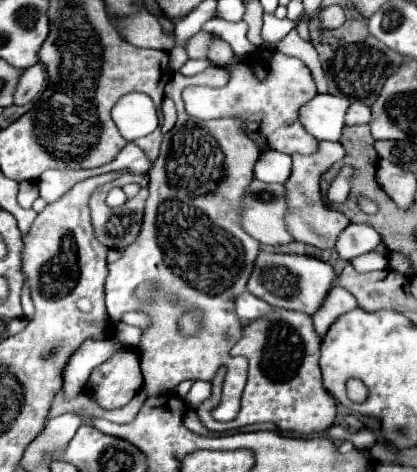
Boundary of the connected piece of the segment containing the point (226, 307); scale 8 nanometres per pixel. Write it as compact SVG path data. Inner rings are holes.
M209 66L207 70L195 76L181 76L175 74L169 84L165 86L165 96L171 98L177 106L179 120L163 136L159 158L155 160L149 174L149 198L147 198L147 212L143 218L143 230L139 238L123 250L121 258L111 262L109 276L105 282L105 302L107 312L115 320L121 318L125 312L141 312L149 310L147 316L151 318L151 326L143 328L141 340L135 346L139 350L141 372L143 372L143 390L151 396L163 396L175 390L175 386L183 380L211 380L219 366L225 364L229 358L229 348L241 338L239 318L235 314L233 298L245 292L247 278L253 270L253 260L259 252L259 242L245 234L239 224L235 222L237 210L241 206L241 198L245 194L245 186L253 180L253 166L261 154L259 144L253 142L245 134L245 126L239 118L219 118L219 120L199 120L185 112L181 92L187 86L209 86L209 88L223 88L231 78L229 68L225 66ZM145 280L157 280L163 286L159 300L153 306L145 306L133 298L133 288ZM199 306L203 310L205 328L201 334L193 338L185 338L177 330L177 318L183 314L185 308Z

